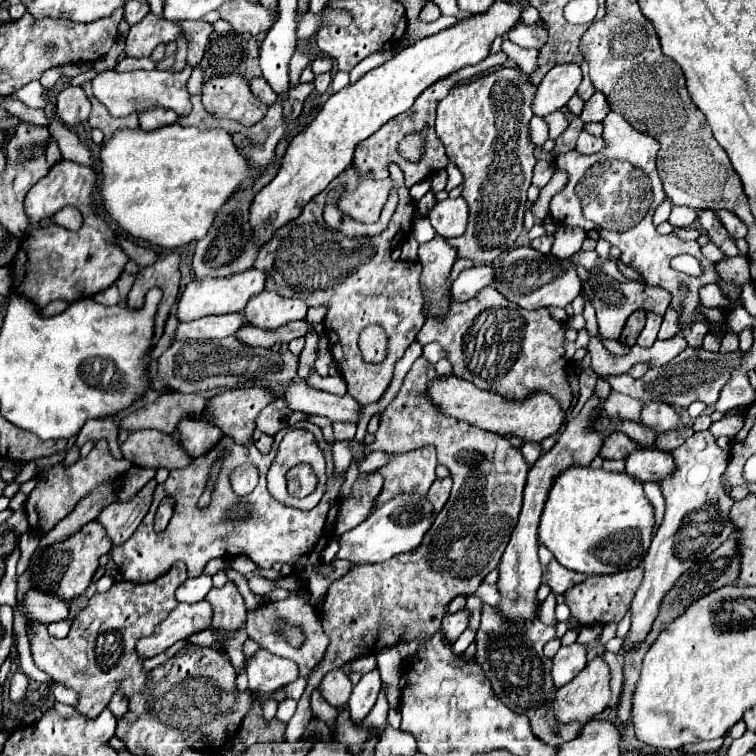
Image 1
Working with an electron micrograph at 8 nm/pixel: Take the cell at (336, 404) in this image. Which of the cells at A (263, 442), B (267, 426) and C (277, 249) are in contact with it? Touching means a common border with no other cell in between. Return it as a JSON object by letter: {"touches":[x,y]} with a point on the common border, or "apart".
{"A":"apart","B":{"touches":[291,409]},"C":{"touches":[354,398]}}

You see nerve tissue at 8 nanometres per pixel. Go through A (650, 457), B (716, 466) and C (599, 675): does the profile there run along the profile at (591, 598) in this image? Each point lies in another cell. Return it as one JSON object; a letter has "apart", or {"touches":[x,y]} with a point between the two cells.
{"A":"apart","B":{"touches":[639,586]},"C":"apart"}

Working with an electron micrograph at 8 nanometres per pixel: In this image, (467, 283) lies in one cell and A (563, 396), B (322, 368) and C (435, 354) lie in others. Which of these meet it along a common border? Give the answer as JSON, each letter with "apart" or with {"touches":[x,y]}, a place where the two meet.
{"A":{"touches":[472,296]},"B":"apart","C":"apart"}

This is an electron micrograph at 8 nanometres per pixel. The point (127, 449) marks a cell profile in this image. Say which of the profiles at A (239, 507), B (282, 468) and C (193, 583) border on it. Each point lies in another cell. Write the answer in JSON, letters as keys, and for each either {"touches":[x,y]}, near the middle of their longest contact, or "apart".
{"A":{"touches":[182,467]},"B":"apart","C":"apart"}

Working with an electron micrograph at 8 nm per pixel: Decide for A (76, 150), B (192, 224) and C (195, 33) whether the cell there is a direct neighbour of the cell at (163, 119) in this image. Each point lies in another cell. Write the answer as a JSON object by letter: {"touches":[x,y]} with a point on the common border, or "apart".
{"A":"apart","B":{"touches":[156,128]},"C":"apart"}

